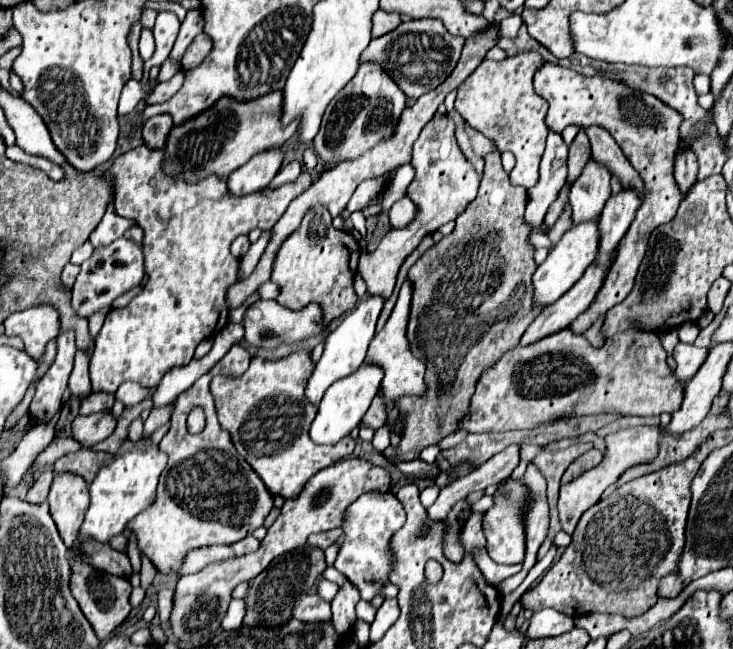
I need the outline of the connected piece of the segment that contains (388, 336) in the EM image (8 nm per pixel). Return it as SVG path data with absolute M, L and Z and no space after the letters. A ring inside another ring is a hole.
M406 278L402 288L400 288L398 302L396 302L396 306L392 310L392 316L388 318L386 326L372 338L370 348L368 348L368 356L364 360L368 364L376 364L376 366L380 366L384 370L382 396L388 402L394 402L396 398L406 396L406 394L416 394L416 396L424 394L424 364L410 354L410 344L406 340L406 326L408 326L408 316L410 316L412 290L414 290L414 286L412 286L410 278Z

